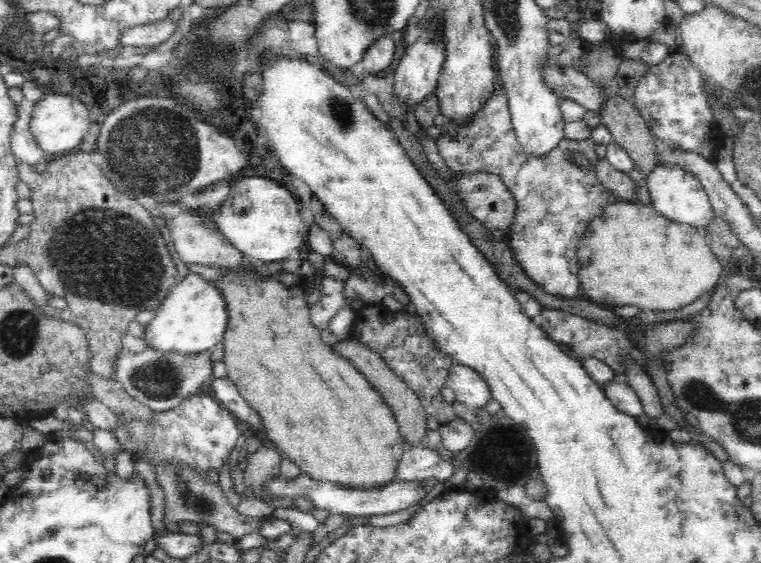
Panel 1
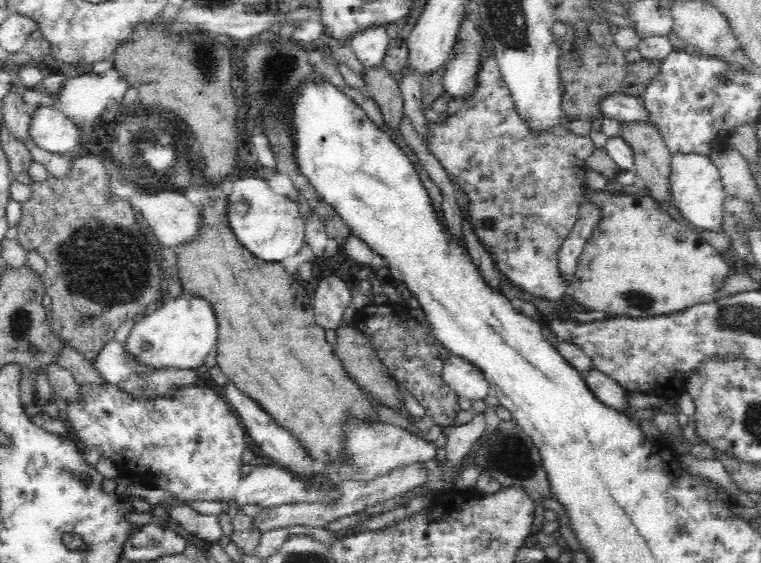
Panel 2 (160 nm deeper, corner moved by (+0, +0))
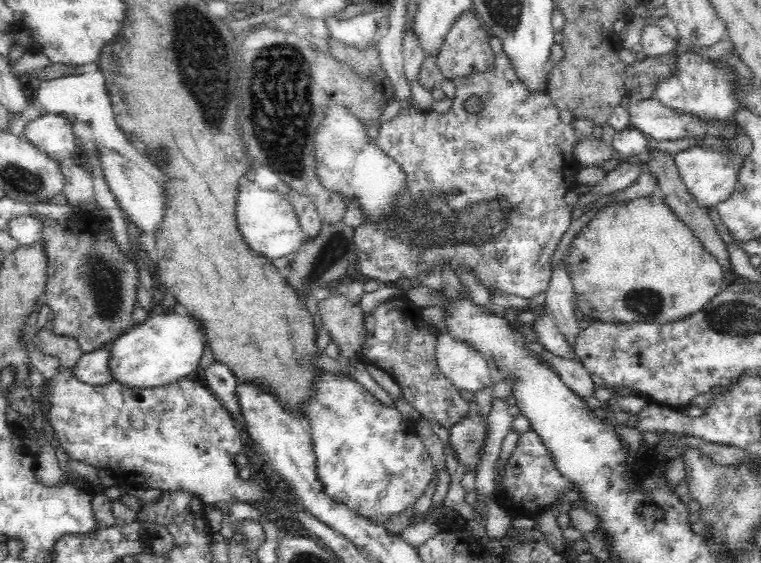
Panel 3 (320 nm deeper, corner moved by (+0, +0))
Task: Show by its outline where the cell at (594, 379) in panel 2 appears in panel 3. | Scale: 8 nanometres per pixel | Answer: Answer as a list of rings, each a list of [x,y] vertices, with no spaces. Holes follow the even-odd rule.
[[[544,350],[544,354],[540,355],[551,368],[556,369],[561,374],[562,381],[575,394],[582,398],[594,398],[596,394],[596,382],[591,374],[579,360],[566,360],[551,354],[548,350]]]

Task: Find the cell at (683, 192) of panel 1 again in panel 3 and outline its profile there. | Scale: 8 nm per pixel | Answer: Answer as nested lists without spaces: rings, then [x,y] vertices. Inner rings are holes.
[[[682,145],[675,151],[675,165],[694,202],[706,212],[734,192],[743,158],[733,152],[714,152],[709,146]]]

